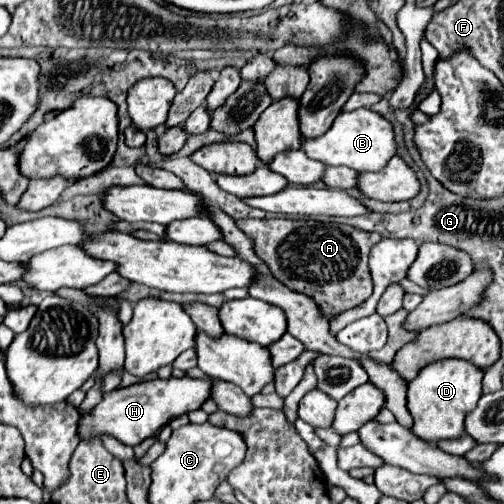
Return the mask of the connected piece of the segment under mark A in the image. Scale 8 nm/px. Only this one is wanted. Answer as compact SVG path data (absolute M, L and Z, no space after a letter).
M237 220L237 226L255 240L257 256L269 266L271 274L293 292L305 294L315 300L317 308L325 318L335 318L345 310L361 306L373 292L371 272L367 266L369 250L381 240L377 232L357 230L353 226L337 224L337 222L315 222L315 220Z

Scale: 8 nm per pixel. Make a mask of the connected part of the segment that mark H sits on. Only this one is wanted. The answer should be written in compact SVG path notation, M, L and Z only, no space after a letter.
M189 376L169 378L169 380L147 380L135 386L119 388L103 394L103 400L91 410L91 414L81 416L79 436L101 436L111 434L127 446L141 444L145 438L157 436L157 432L181 414L189 414L203 406L211 392L211 380L195 380Z

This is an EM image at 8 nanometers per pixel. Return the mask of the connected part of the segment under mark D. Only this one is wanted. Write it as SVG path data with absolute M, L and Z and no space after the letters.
M461 358L437 360L427 364L407 384L407 408L413 416L413 434L425 442L437 442L441 438L457 438L465 434L463 420L469 410L477 406L481 398L483 370Z

